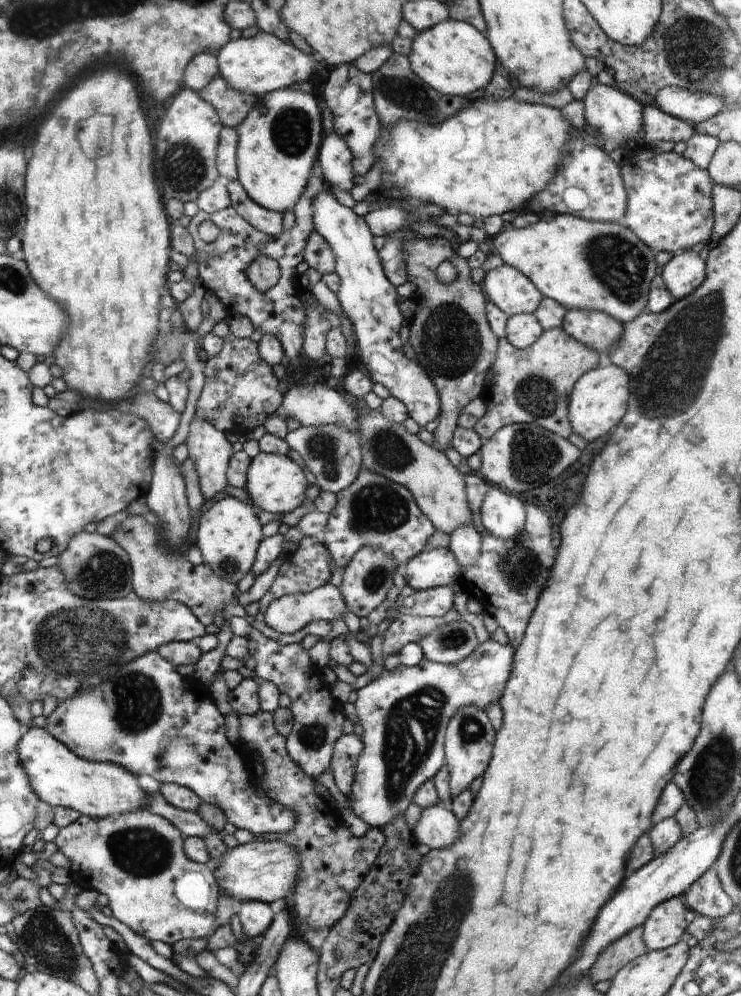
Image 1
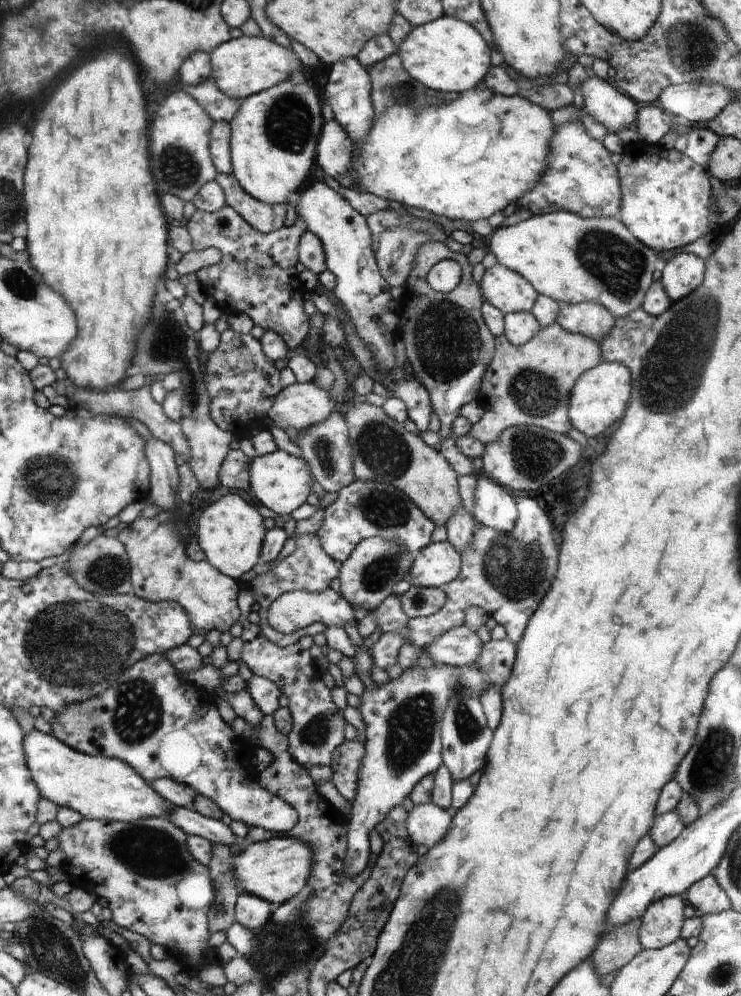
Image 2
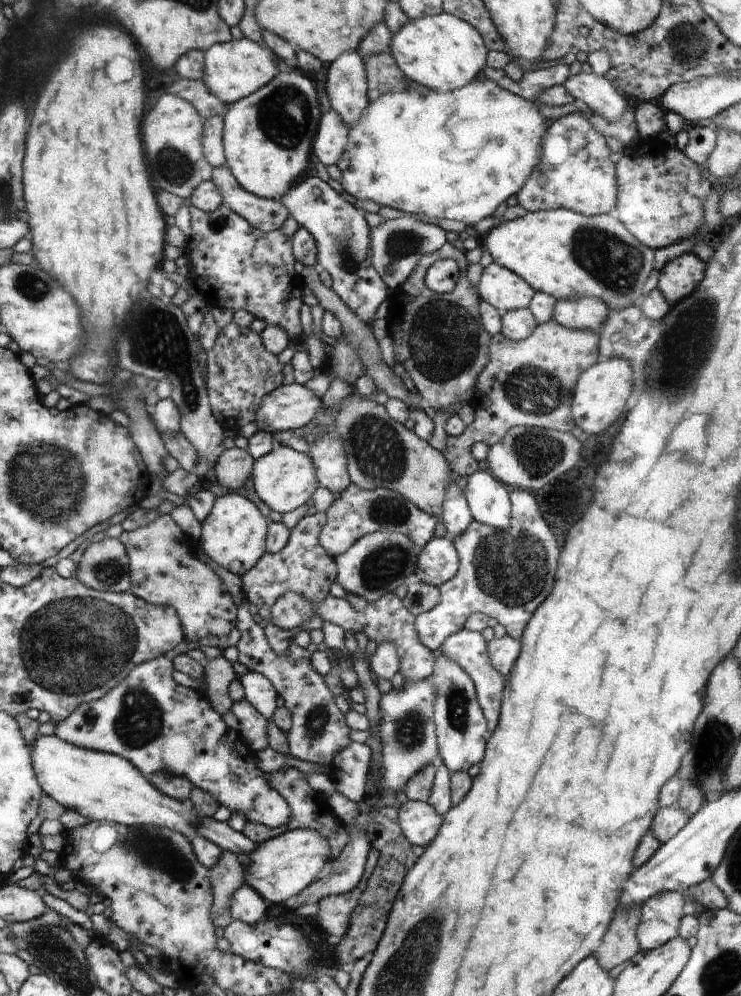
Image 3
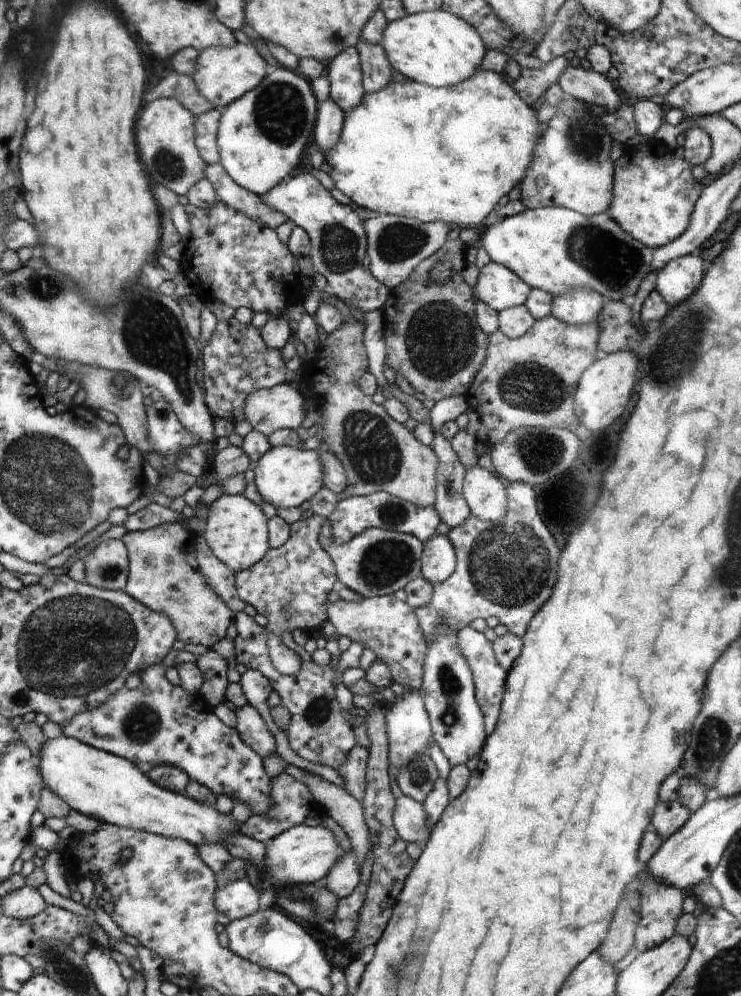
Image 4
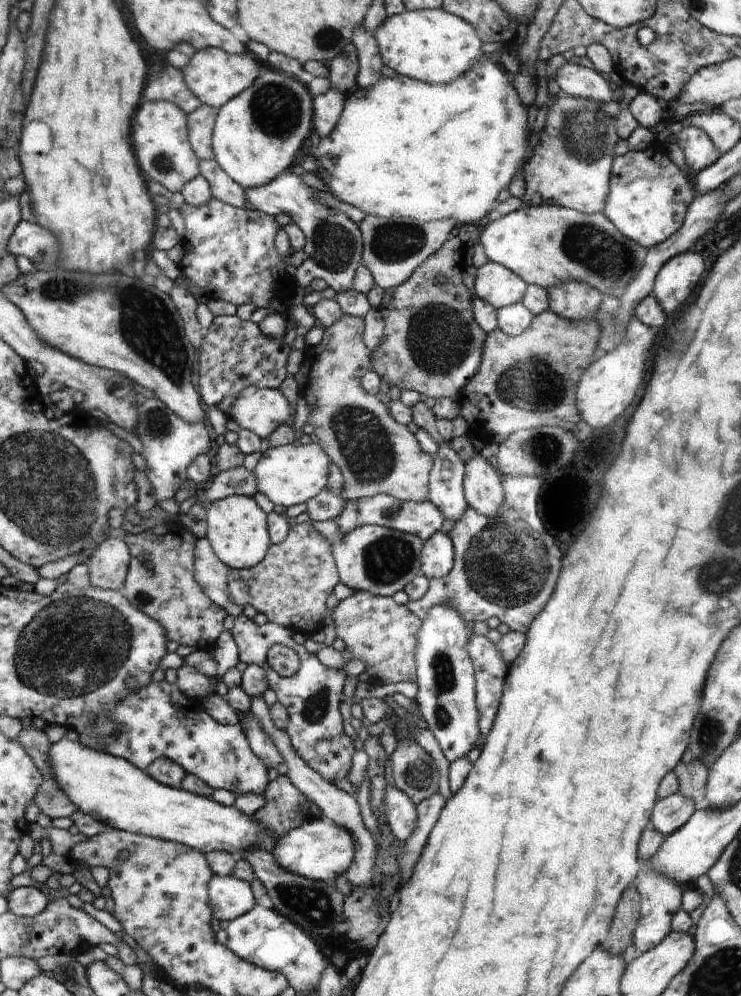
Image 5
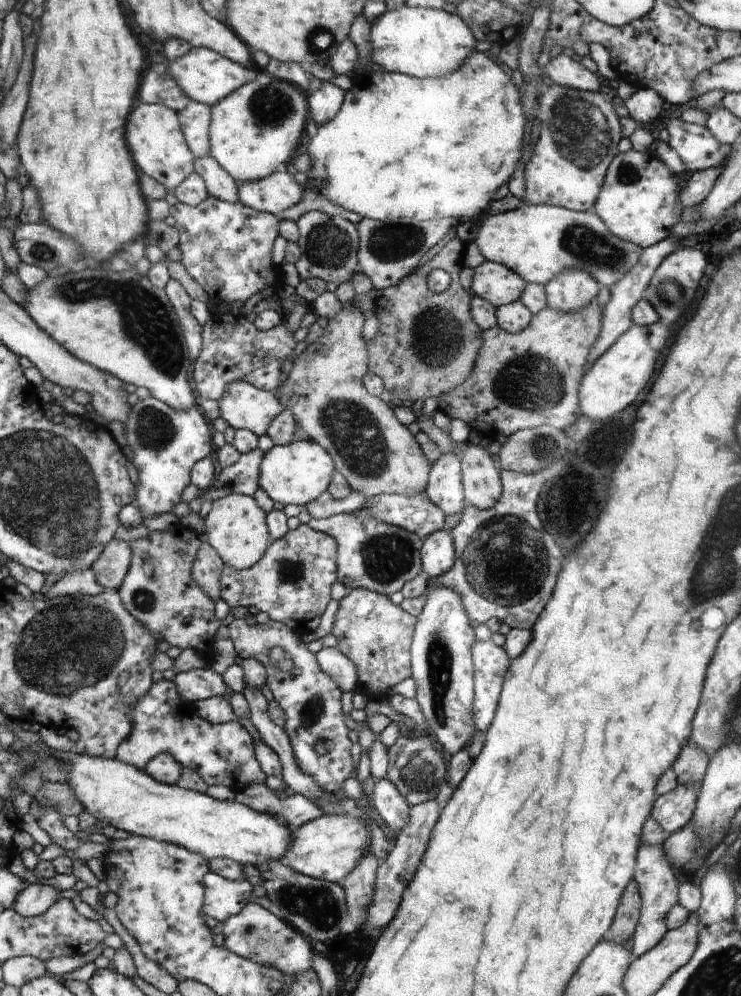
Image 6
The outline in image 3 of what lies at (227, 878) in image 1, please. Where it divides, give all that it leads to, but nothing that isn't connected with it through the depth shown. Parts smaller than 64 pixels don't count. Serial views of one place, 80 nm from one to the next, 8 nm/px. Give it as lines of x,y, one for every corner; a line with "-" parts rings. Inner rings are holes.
294,829
280,834
256,845
255,851
249,856
247,867
243,866
245,882
264,899
270,900
271,905
285,903
294,895
301,893
311,882
321,874
330,860
330,844
319,832
310,829

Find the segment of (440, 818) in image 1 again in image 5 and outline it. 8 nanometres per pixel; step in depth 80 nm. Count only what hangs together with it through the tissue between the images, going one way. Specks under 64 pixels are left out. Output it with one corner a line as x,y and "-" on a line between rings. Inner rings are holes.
389,785
385,788
384,804
392,832
400,842
406,841
417,823
416,805
402,791

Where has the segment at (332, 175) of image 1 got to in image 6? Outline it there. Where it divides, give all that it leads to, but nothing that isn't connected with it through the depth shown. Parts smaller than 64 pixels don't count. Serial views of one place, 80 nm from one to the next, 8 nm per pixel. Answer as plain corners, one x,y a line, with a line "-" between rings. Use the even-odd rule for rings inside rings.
327,83
311,93
310,114
318,127
330,122
337,114
345,97
345,91
339,87

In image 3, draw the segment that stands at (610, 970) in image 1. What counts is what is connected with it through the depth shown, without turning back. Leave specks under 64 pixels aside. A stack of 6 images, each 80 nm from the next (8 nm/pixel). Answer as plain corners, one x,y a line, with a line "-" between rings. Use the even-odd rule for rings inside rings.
640,907
620,908
618,916
613,917
609,930
605,932
604,942
594,954
602,968
611,970
618,964
628,962
642,950
637,939
640,924

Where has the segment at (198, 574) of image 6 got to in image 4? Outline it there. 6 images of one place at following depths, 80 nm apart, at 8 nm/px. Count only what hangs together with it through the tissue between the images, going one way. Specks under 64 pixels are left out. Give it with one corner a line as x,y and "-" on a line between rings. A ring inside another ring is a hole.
203,536
196,538
196,560
199,571
206,577
210,586
215,588
219,597
235,612
242,611
245,602
236,595
235,575
231,568
220,562
210,550

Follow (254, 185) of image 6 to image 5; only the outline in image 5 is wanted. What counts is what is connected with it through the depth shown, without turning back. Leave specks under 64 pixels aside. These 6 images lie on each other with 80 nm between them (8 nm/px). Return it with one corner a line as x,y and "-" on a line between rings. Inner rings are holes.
292,172
278,175
272,183
260,188
245,191
254,209
273,217
287,214
302,229
307,240
303,251
308,257
297,268
293,279
295,286
304,289
312,280
322,278
337,293
354,290
354,280
358,280
358,272
362,272
362,264
365,263
365,240
358,220
351,220
345,213
329,207
316,196
314,187

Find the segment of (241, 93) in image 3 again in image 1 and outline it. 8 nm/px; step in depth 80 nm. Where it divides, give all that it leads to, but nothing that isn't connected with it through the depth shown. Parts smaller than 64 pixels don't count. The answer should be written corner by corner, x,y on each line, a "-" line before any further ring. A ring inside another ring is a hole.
259,31
252,38
243,38
231,41
229,44
218,51
216,54
219,74
230,84
231,88
246,92
252,95
264,96
279,89
290,89
301,83
310,82
317,73
318,60
317,55
301,52
295,48
289,41
283,41
274,34

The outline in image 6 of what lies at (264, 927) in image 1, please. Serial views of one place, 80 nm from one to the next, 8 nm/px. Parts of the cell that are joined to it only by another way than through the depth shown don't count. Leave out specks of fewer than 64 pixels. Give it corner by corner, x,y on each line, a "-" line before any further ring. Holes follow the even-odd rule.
208,872
203,882
205,906
203,913
216,918
222,924
226,919
236,916
250,902
253,884
246,880
231,881
219,874

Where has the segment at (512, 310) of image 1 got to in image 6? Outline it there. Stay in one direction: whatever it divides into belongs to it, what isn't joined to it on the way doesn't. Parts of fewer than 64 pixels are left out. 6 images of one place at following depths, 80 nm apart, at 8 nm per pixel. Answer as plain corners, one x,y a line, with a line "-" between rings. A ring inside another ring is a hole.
485,260
475,268
471,290
498,308
520,300
526,286
526,280
513,269

